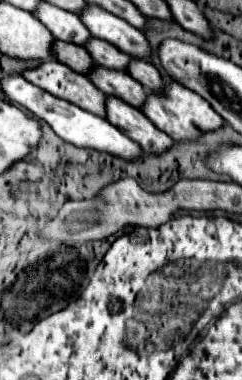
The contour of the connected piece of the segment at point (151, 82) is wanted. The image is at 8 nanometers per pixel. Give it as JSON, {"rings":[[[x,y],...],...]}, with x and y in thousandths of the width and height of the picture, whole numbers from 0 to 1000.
{"rings":[[[541,153],[541,163],[525,168],[525,189],[541,200],[558,200],[558,211],[574,211],[591,226],[607,226],[632,242],[674,232],[674,211],[665,211],[649,179],[583,153]]]}

